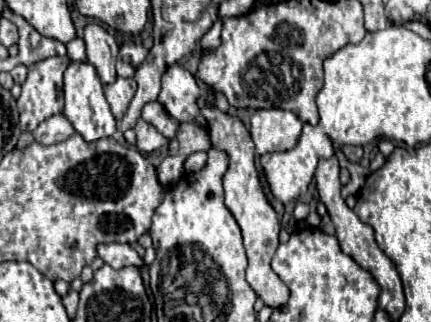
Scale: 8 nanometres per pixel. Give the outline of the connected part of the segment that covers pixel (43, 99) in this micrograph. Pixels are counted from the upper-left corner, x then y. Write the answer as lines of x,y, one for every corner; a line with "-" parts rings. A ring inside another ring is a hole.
56,55
28,67
28,77
18,97
22,131
34,131
44,119
62,113
64,97
60,95
60,83
68,63
68,57

